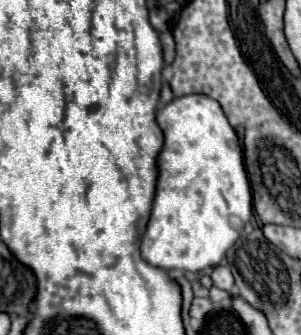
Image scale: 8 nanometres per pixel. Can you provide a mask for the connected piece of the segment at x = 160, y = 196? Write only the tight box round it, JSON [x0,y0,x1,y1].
[140,95,254,271]

